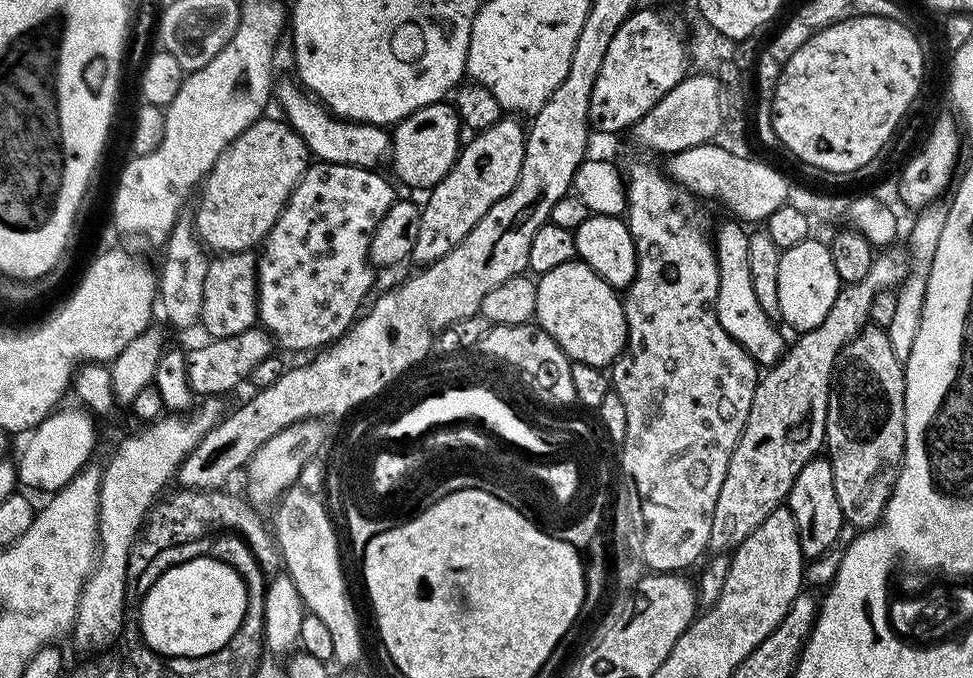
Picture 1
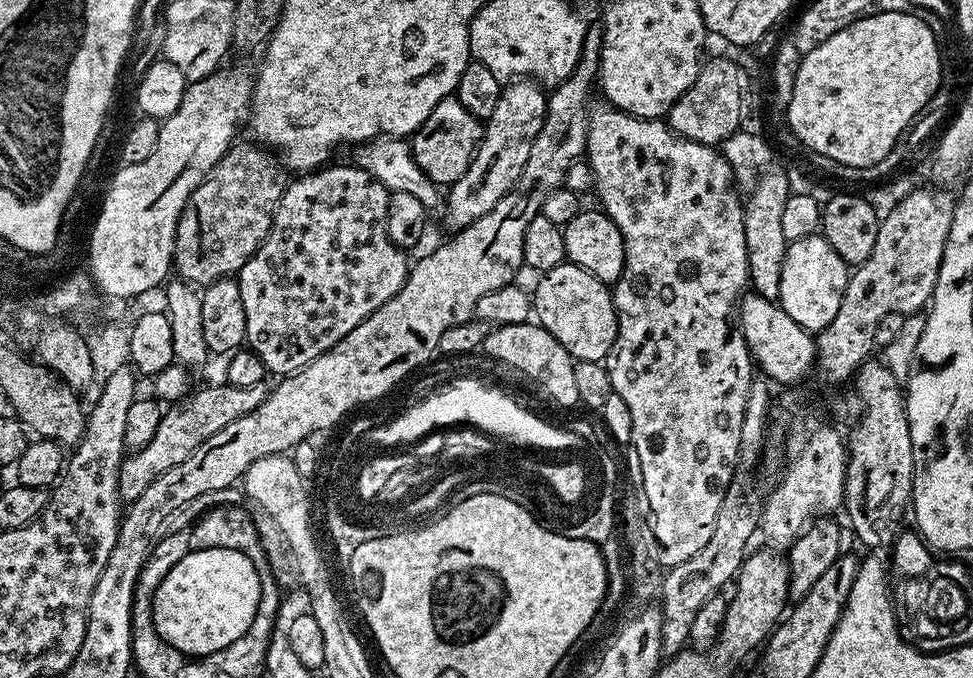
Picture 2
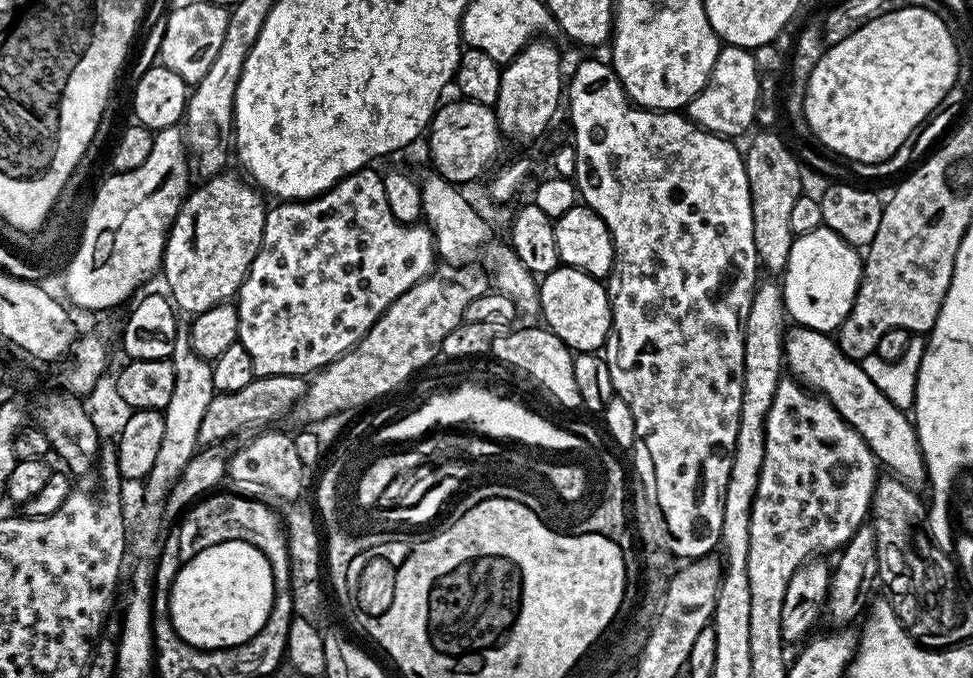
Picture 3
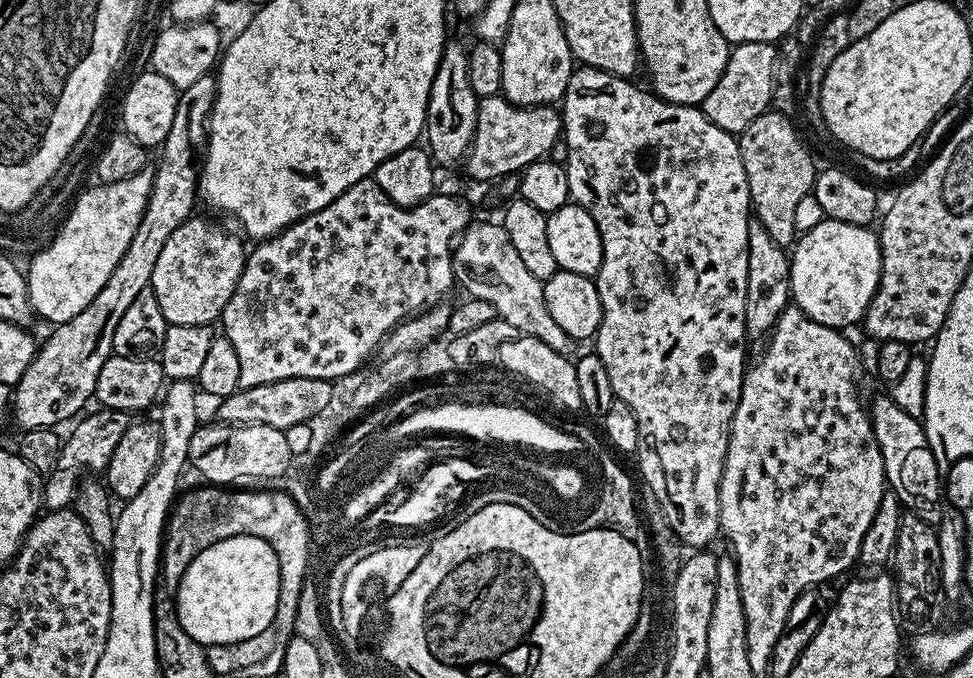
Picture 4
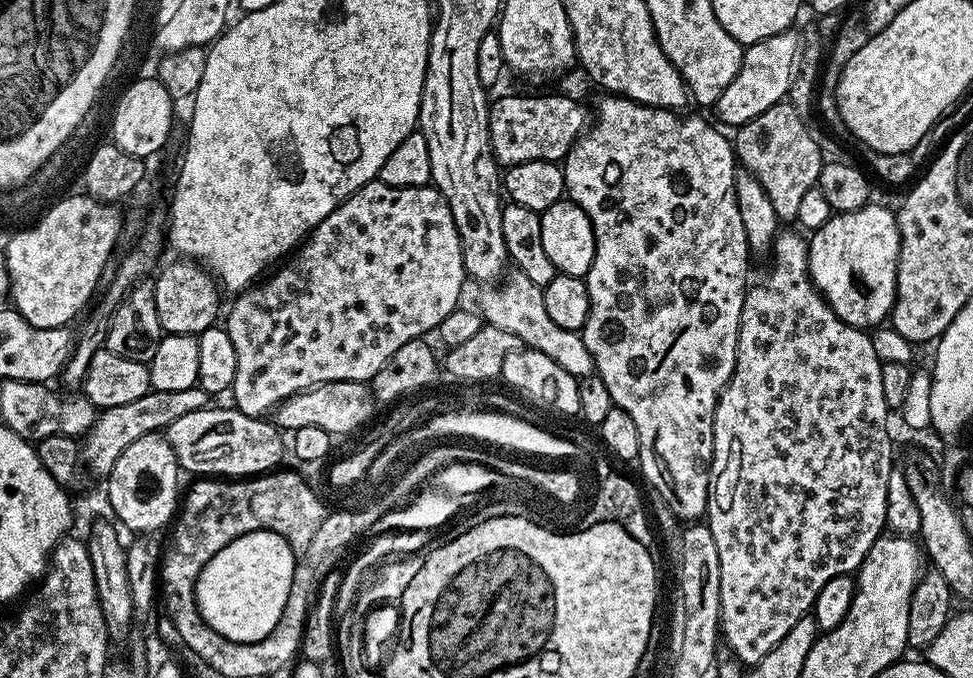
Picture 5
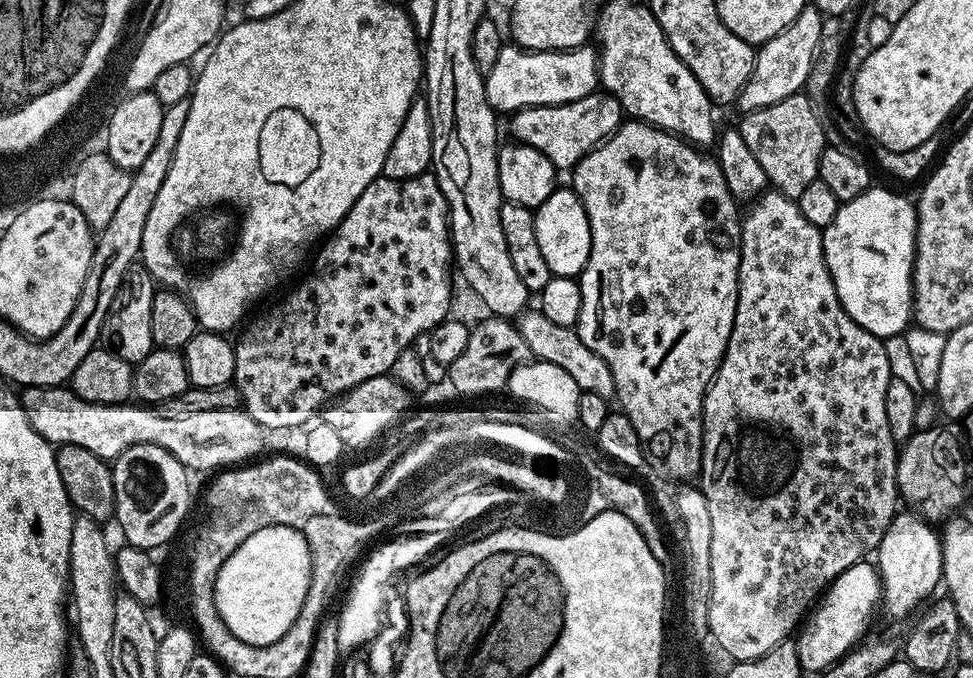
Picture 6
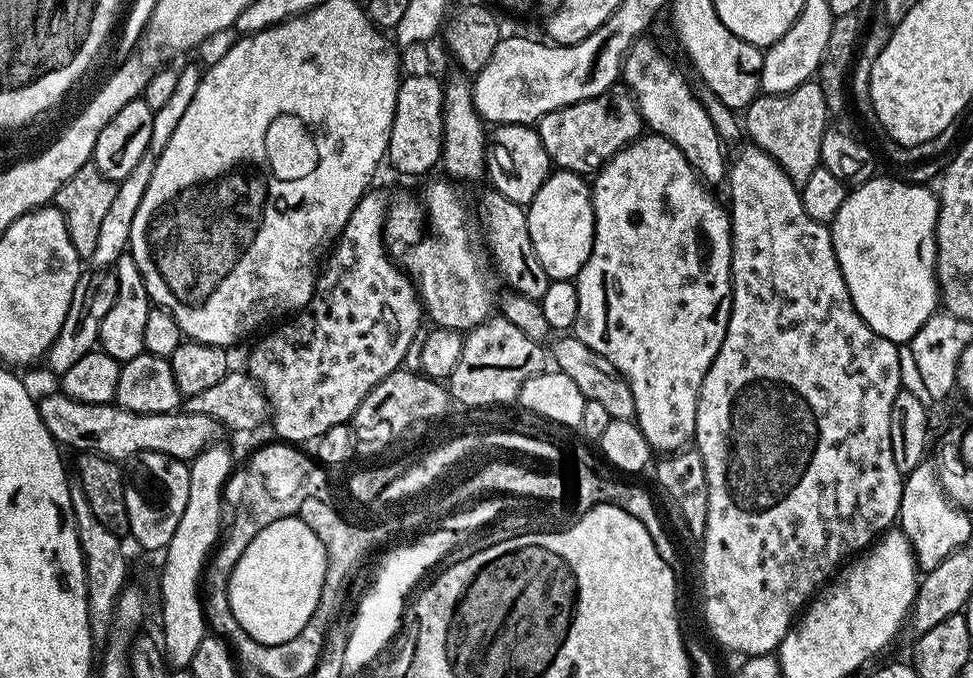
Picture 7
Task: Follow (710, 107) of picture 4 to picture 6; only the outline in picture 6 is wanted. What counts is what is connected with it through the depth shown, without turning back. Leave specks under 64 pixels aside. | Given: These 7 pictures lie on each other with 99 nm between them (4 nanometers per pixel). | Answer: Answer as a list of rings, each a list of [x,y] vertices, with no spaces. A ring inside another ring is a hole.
[[[806,6],[774,38],[756,48],[756,61],[754,70],[742,86],[738,97],[739,111],[741,113],[753,112],[766,106],[774,106],[774,102],[782,102],[782,98],[790,98],[790,94],[801,91],[808,81],[810,66],[814,62],[814,54],[818,46],[818,38],[822,38],[822,22],[824,16],[817,8]]]

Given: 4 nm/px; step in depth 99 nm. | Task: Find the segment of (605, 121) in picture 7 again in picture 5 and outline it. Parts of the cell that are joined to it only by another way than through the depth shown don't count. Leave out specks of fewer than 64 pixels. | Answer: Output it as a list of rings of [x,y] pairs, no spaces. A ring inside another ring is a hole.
[[[500,96],[488,109],[488,133],[497,165],[535,160],[563,161],[580,139],[590,116],[572,96]]]

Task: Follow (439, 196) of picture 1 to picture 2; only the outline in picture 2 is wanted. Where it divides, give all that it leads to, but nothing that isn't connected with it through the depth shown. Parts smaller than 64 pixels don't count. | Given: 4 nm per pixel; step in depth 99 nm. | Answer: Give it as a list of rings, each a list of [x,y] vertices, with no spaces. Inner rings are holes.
[[[515,79],[501,91],[498,107],[483,125],[480,145],[466,174],[447,189],[446,208],[448,204],[448,220],[453,229],[470,226],[482,218],[482,214],[490,214],[490,210],[494,210],[518,182],[522,166],[526,166],[526,158],[530,158],[530,146],[534,146],[538,130],[542,130],[547,105],[545,89],[533,79]]]

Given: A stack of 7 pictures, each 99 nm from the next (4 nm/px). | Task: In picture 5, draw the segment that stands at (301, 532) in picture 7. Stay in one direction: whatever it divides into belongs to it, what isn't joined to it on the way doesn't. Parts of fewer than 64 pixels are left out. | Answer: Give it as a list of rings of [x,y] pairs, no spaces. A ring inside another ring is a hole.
[[[265,528],[250,534],[242,534],[222,550],[218,550],[218,554],[214,554],[210,562],[206,562],[205,568],[197,576],[196,604],[205,623],[218,634],[236,643],[268,640],[276,632],[290,595],[290,586],[292,581],[297,579],[298,562],[295,555],[297,556],[297,553],[287,535],[268,532]]]

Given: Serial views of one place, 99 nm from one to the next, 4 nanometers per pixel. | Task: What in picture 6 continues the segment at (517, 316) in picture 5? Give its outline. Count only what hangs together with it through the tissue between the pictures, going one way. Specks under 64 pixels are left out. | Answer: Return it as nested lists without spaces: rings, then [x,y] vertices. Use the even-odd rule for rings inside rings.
[[[538,310],[525,311],[519,317],[518,327],[522,334],[522,342],[526,342],[529,353],[535,359],[554,362],[554,366],[566,370],[566,374],[570,374],[570,378],[574,378],[574,382],[578,382],[581,392],[598,394],[598,398],[606,401],[611,401],[615,397],[616,387],[614,378],[610,374],[610,366],[606,366],[606,362],[602,362],[602,358],[598,358],[598,354],[594,354],[594,350],[590,350],[590,346],[586,346],[586,342],[582,342],[579,332],[575,328],[557,326]]]

